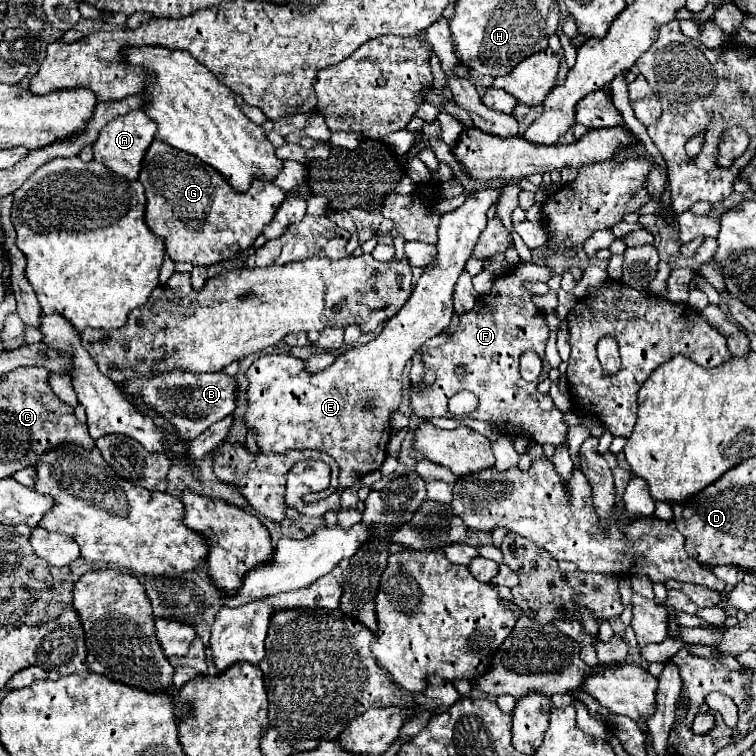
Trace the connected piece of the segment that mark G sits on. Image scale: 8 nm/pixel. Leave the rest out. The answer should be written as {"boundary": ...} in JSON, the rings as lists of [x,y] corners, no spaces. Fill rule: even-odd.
{"boundary":[[[154,140],[146,150],[138,180],[146,190],[148,228],[164,238],[166,252],[174,262],[192,262],[194,266],[218,264],[250,248],[286,198],[282,188],[264,180],[252,180],[246,192],[238,192],[216,168],[160,140]]]}

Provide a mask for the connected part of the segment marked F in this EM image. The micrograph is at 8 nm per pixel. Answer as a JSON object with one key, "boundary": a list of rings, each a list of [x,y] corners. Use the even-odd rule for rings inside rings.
{"boundary":[[[516,264],[510,272],[498,276],[494,280],[494,292],[480,298],[478,306],[464,316],[460,316],[460,326],[452,334],[452,342],[444,346],[422,352],[424,368],[432,368],[436,372],[434,384],[426,386],[424,380],[420,384],[410,386],[410,408],[416,416],[430,420],[434,416],[452,418],[448,412],[448,400],[460,392],[468,390],[478,396],[480,404],[470,414],[470,418],[484,420],[494,430],[502,430],[506,436],[524,436],[538,444],[562,444],[566,440],[566,426],[562,420],[562,412],[552,402],[550,394],[538,392],[538,382],[526,382],[520,376],[520,356],[526,350],[534,350],[542,360],[540,380],[548,378],[550,364],[544,356],[544,348],[550,336],[546,326],[544,312],[538,310],[532,302],[532,294],[526,290],[526,282],[548,282],[552,278],[552,270],[538,264]],[[456,368],[464,368],[462,374],[456,374]]]}

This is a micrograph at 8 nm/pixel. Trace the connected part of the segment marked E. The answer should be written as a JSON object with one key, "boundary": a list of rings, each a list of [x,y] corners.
{"boundary":[[[502,188],[474,190],[466,196],[462,206],[440,218],[436,260],[424,268],[424,274],[420,276],[406,304],[400,308],[400,312],[396,312],[396,316],[386,320],[382,332],[372,342],[338,354],[332,366],[314,374],[306,370],[304,360],[292,354],[268,354],[254,360],[254,364],[246,372],[248,410],[244,424],[248,430],[256,430],[256,444],[260,452],[278,454],[286,450],[322,450],[330,454],[340,466],[340,490],[352,486],[364,474],[370,474],[382,466],[386,458],[386,444],[390,440],[388,412],[394,412],[402,400],[402,370],[426,340],[442,334],[450,326],[456,280],[464,272],[464,266],[472,256],[472,248],[476,246],[482,230],[486,228],[486,212],[498,202],[502,192]]]}

